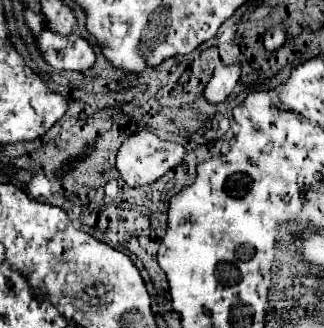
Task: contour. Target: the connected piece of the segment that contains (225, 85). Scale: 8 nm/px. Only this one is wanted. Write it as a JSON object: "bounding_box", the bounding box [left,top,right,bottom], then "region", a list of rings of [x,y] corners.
{"bounding_box":[204,64,240,102],"region":[[[236,64],[232,66],[218,66],[212,80],[208,82],[206,90],[204,90],[204,96],[208,102],[222,102],[230,92],[232,88],[236,86],[240,78],[240,68]]]}

